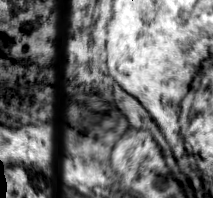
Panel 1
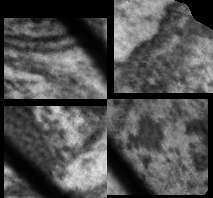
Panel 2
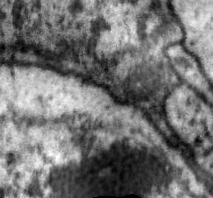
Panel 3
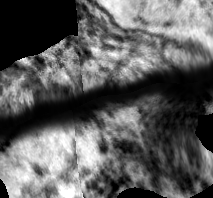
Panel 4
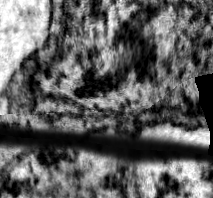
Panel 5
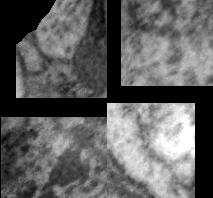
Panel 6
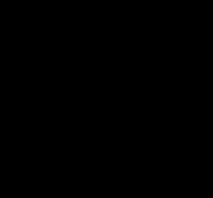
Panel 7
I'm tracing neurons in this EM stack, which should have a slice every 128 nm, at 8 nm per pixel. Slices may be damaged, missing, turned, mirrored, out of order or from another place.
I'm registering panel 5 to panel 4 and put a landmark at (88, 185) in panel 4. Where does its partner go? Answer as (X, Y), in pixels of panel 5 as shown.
(160, 182)

